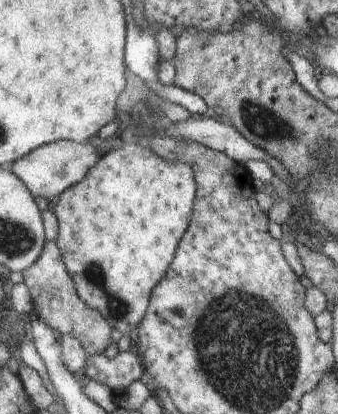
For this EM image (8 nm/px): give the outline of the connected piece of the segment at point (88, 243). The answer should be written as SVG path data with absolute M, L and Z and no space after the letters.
M126 136L122 147L100 156L84 179L60 195L54 207L59 224L55 243L78 296L88 307L95 308L113 329L126 335L144 318L151 294L164 277L176 245L188 229L196 187L189 164L168 162L135 140Z

